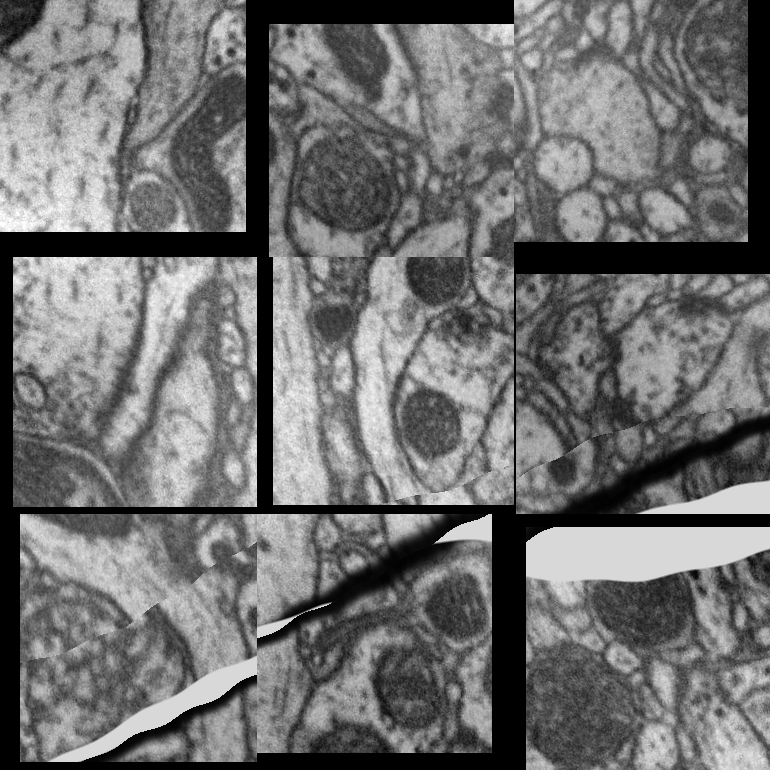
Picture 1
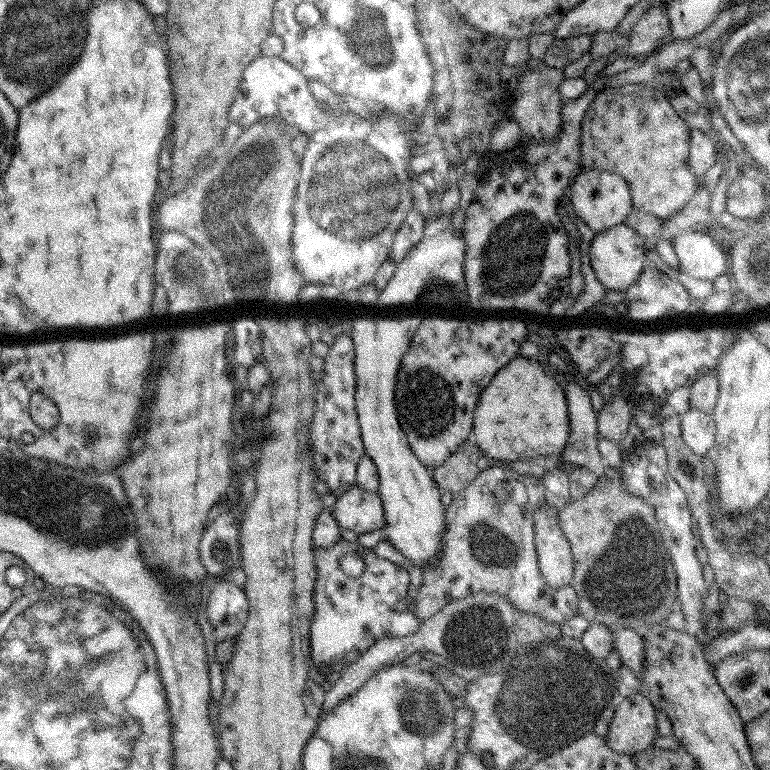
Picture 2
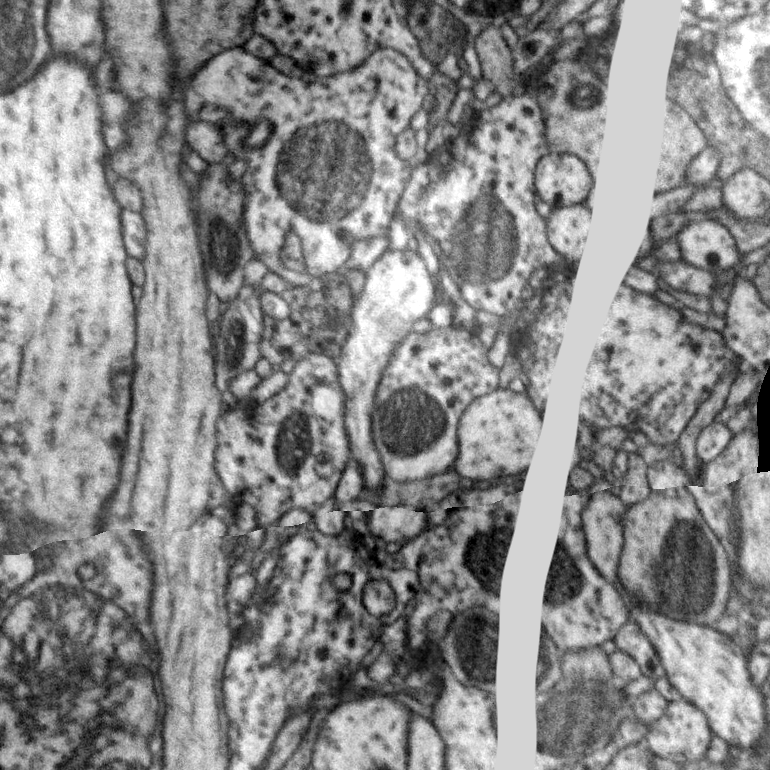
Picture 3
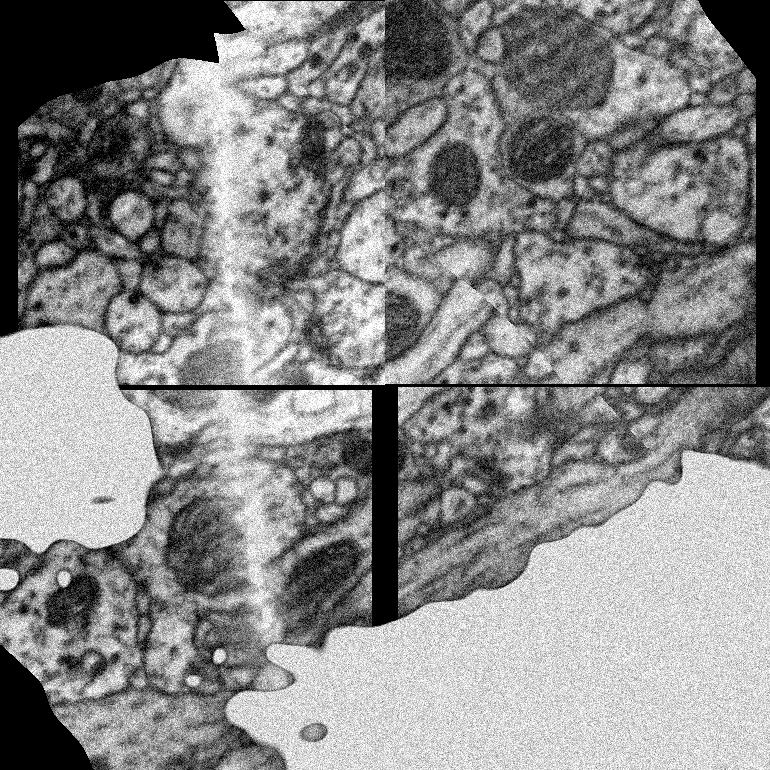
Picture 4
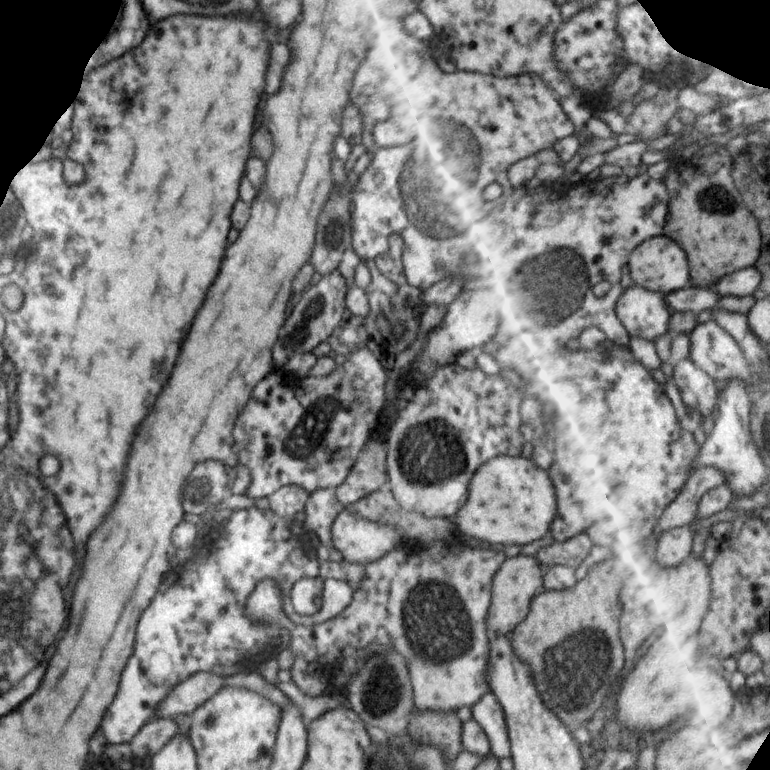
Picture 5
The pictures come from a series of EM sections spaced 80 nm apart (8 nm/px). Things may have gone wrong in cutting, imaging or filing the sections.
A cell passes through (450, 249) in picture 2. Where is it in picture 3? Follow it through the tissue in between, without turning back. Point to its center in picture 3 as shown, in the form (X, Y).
(401, 290)

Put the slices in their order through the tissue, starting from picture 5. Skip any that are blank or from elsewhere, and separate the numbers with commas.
5, 3, 4, 2, 1

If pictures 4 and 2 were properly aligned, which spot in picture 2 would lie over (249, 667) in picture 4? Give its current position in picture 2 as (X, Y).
(231, 156)

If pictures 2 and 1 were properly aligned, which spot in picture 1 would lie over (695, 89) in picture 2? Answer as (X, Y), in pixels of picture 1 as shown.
(656, 56)

